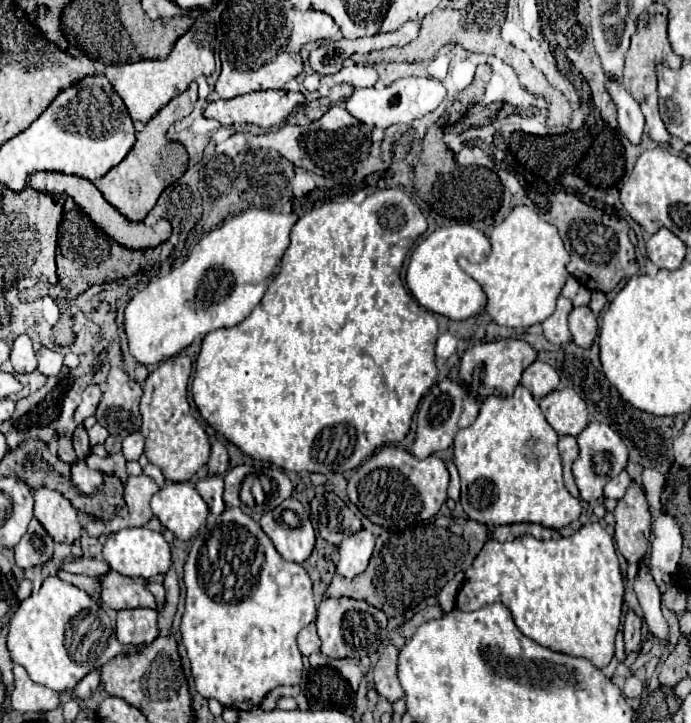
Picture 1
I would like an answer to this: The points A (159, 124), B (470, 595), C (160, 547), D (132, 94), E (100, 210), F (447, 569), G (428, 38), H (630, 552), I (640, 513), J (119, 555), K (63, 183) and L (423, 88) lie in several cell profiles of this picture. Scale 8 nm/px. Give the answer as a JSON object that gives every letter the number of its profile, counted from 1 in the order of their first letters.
{"A":1,"B":2,"C":3,"D":4,"E":5,"F":6,"G":7,"H":8,"I":8,"J":3,"K":5,"L":9}

